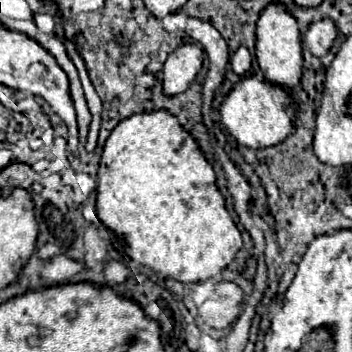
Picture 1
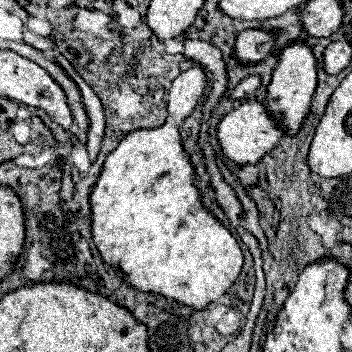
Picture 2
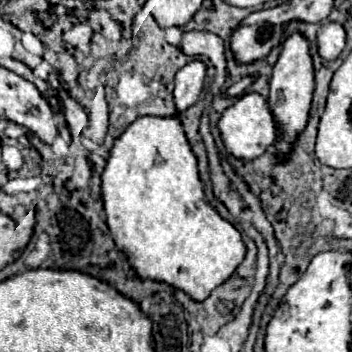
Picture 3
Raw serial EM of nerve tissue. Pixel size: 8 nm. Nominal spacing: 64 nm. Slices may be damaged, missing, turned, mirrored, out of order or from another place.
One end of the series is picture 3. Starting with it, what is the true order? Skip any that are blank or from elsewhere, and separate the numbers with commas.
3, 2, 1

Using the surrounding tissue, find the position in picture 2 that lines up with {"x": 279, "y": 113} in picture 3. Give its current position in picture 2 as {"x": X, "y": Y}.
{"x": 273, "y": 122}

